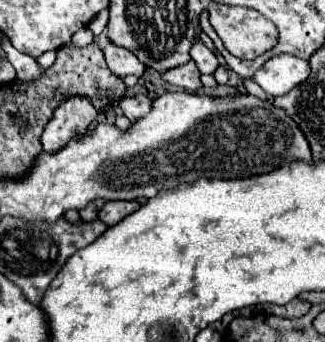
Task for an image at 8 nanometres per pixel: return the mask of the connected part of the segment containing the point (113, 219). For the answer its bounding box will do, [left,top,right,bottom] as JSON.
[99,200,139,226]

